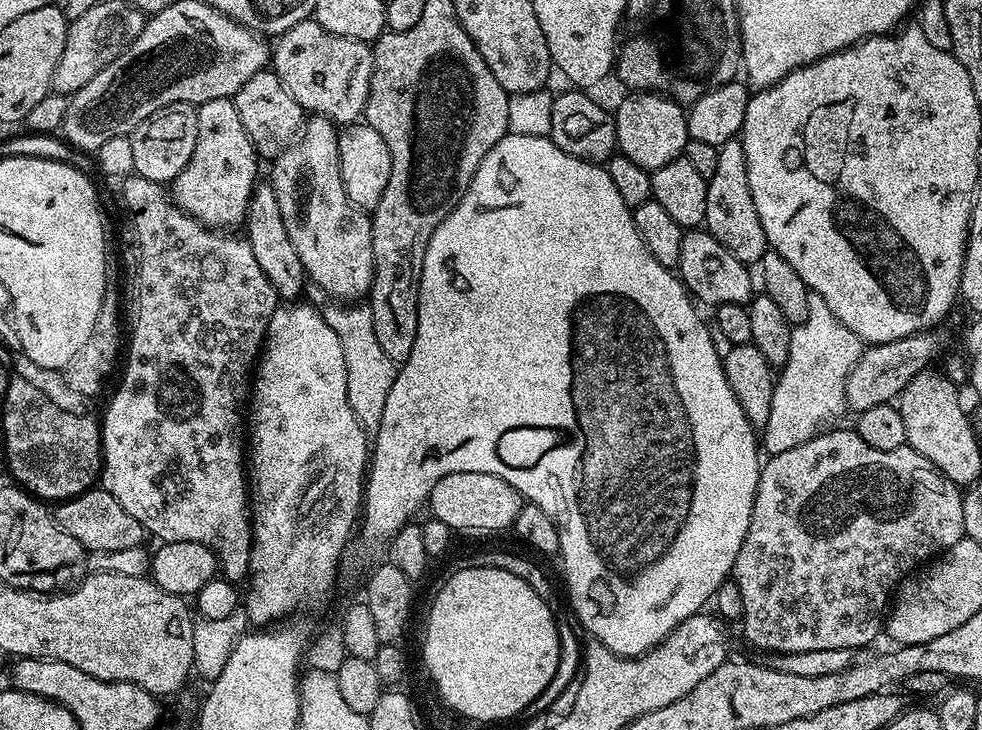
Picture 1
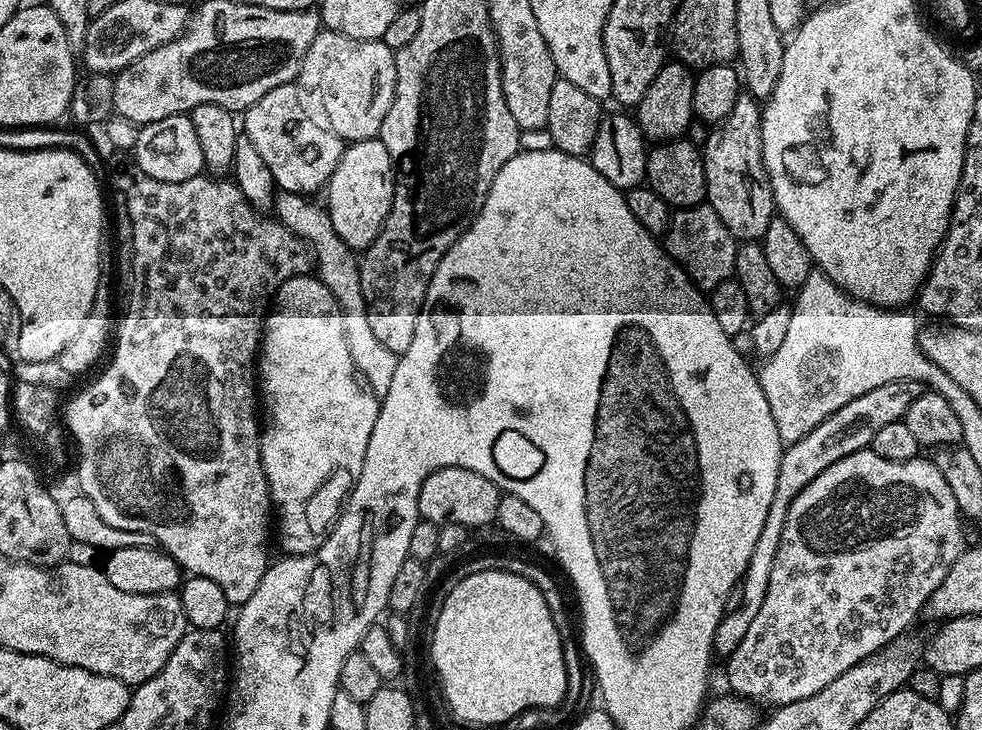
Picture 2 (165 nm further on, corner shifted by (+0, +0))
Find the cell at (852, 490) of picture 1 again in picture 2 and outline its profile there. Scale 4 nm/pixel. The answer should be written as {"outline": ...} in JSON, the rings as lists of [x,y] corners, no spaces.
{"outline":[[[870,450],[846,454],[846,458],[838,458],[834,466],[826,466],[794,502],[790,502],[790,510],[786,514],[786,526],[782,526],[782,542],[778,542],[778,550],[774,554],[774,566],[770,568],[770,586],[766,586],[766,598],[762,601],[762,610],[754,617],[754,623],[750,630],[746,630],[746,638],[742,638],[738,650],[734,650],[732,656],[727,657],[728,684],[733,693],[743,696],[745,700],[751,700],[757,706],[772,704],[779,706],[798,702],[802,698],[810,698],[810,694],[818,694],[834,678],[842,678],[846,670],[850,670],[855,664],[860,664],[870,656],[875,656],[881,648],[884,648],[899,636],[905,635],[908,628],[916,620],[919,612],[925,611],[930,594],[942,586],[942,578],[950,574],[950,566],[960,557],[960,553],[966,547],[964,532],[960,529],[962,517],[958,510],[958,502],[954,502],[954,494],[950,486],[946,486],[946,478],[942,478],[942,470],[931,459],[917,458],[906,462],[890,462],[890,458],[878,458]]]}

